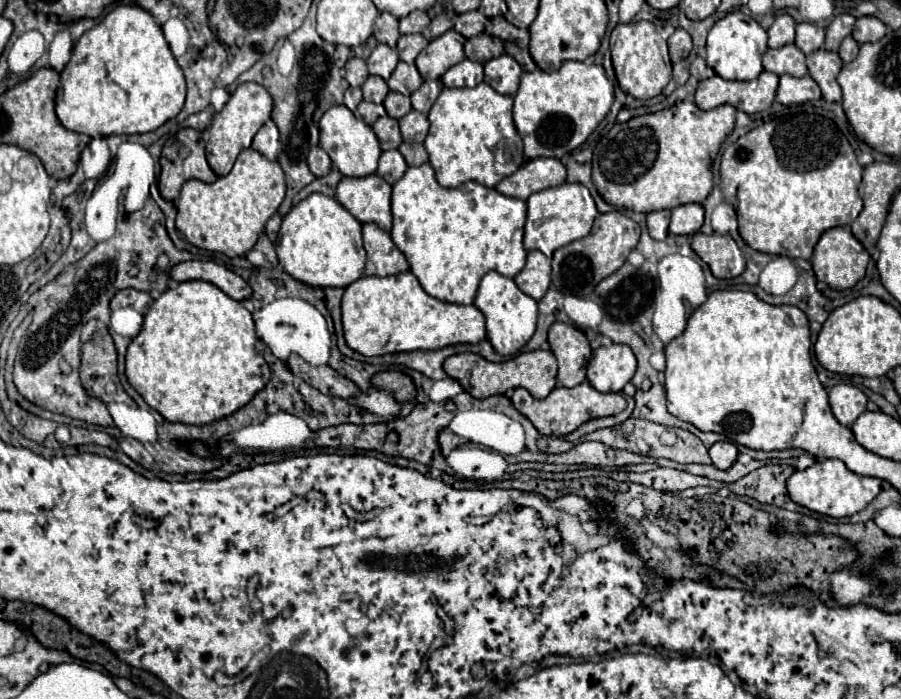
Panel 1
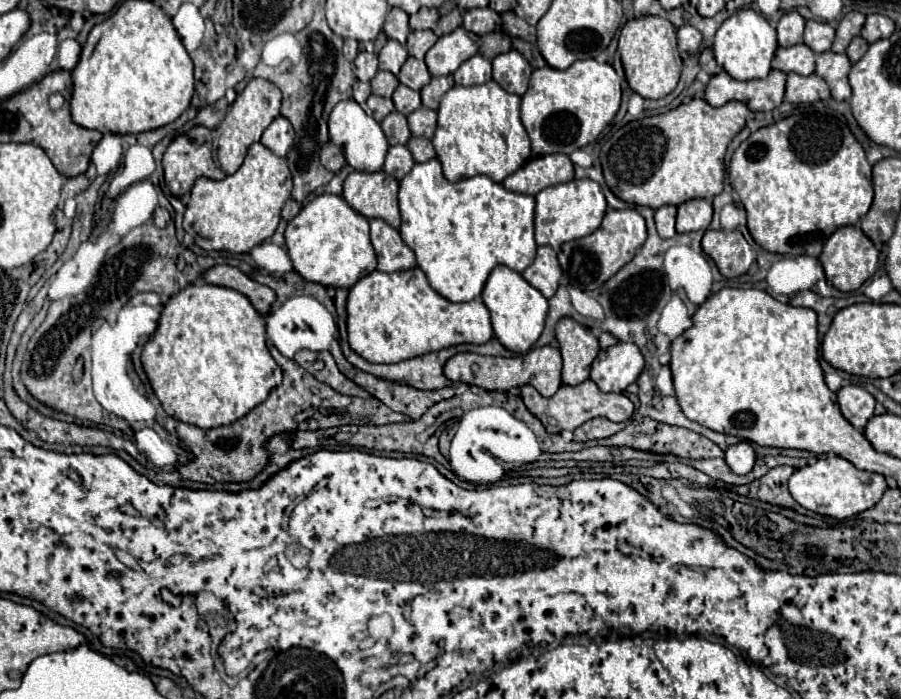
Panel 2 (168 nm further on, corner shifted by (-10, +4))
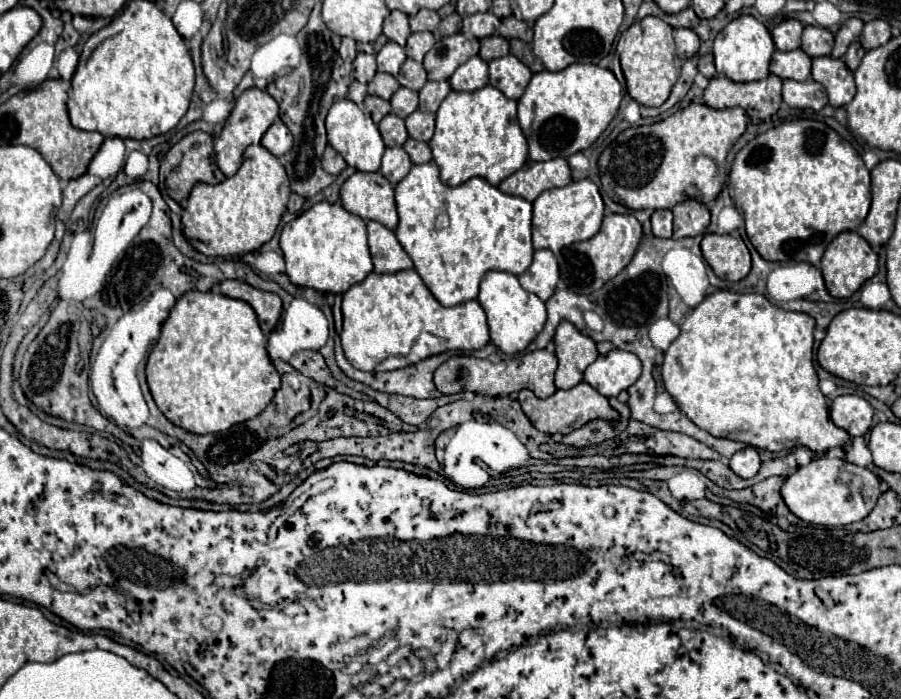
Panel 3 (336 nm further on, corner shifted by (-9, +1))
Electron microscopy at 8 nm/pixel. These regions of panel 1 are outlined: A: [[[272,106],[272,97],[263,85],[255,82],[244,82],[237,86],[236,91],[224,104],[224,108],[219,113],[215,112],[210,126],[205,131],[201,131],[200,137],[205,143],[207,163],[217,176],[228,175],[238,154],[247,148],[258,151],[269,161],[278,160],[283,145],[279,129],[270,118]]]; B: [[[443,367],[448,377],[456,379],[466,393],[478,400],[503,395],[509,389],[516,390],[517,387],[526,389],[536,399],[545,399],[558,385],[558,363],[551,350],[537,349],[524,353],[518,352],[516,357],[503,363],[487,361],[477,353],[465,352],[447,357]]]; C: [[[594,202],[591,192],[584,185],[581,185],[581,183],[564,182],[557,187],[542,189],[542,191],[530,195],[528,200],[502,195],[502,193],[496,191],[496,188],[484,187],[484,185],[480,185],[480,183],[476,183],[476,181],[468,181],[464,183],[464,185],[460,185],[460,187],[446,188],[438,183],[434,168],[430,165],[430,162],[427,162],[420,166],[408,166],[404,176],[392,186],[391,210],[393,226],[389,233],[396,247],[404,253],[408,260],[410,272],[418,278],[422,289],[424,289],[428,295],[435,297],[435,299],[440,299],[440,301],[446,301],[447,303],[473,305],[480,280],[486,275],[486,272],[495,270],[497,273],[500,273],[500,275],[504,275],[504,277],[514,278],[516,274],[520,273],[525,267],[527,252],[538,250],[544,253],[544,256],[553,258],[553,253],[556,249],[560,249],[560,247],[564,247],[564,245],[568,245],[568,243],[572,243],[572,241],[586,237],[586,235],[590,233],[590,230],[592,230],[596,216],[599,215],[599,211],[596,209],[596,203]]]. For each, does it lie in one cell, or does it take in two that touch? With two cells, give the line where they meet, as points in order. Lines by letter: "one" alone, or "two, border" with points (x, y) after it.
A: two, border (270, 120), (255, 133), (251, 139), (251, 147)
B: one
C: two, border (526, 200), (526, 217), (522, 236), (523, 248), (526, 252)

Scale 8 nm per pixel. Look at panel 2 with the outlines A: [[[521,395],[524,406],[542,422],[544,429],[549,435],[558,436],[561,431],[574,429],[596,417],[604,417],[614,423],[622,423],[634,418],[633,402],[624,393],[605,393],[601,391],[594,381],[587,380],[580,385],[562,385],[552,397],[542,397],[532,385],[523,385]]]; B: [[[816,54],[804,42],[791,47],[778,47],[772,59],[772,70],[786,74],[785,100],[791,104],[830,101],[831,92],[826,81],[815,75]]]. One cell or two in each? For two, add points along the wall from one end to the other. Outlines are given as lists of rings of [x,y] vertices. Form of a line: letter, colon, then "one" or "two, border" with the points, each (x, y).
A: one
B: two, border (786, 74), (788, 72), (797, 72), (802, 75), (814, 74)

